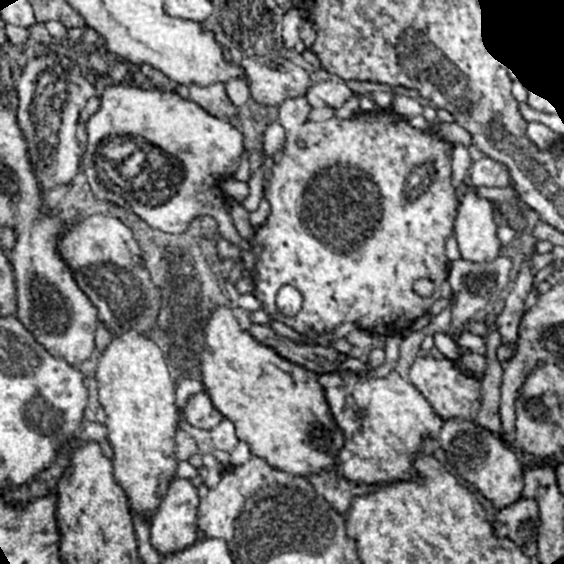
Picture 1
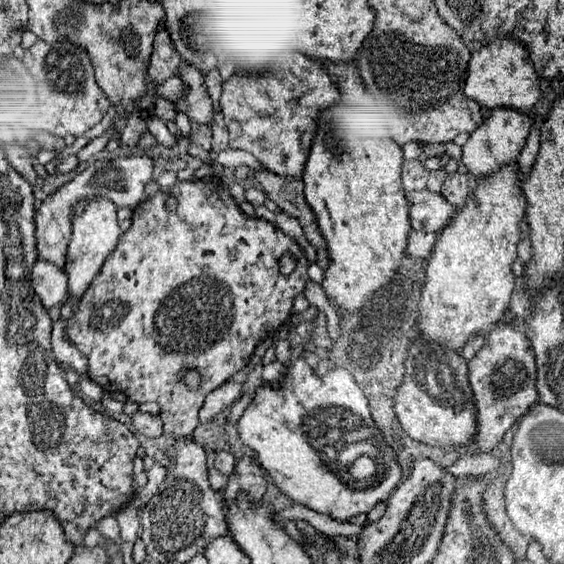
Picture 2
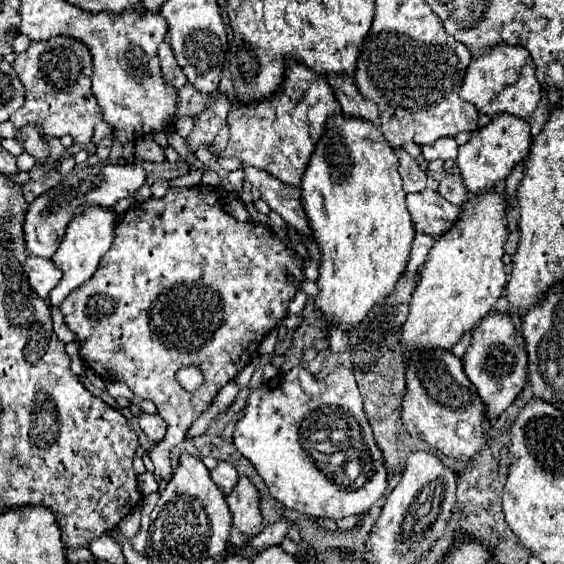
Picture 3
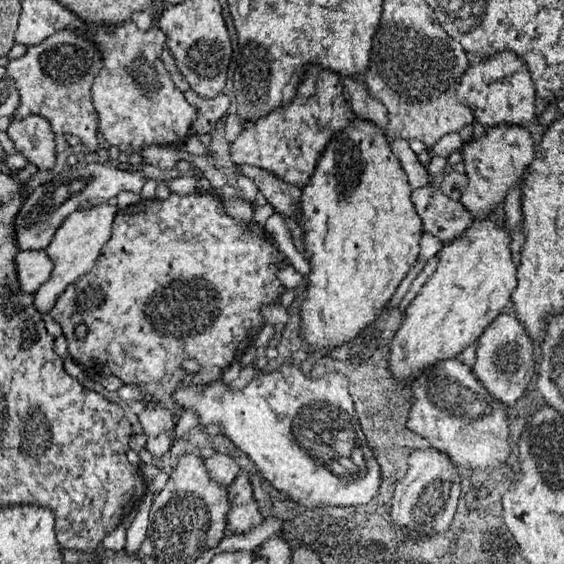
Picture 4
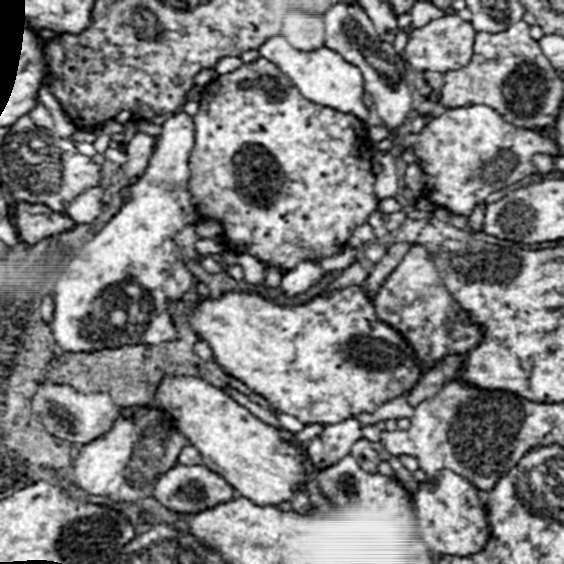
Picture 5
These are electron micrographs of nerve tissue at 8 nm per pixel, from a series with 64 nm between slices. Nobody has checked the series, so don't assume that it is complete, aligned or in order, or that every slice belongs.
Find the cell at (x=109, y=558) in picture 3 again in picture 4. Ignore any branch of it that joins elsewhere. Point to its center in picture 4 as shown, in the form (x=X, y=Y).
(x=117, y=541)

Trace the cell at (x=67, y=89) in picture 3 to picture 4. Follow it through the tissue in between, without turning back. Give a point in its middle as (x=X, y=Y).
(x=54, y=78)

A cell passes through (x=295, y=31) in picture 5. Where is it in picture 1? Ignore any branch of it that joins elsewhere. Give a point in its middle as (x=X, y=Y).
(x=485, y=172)

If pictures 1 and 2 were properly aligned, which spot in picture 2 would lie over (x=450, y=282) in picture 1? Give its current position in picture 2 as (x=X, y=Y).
(x=145, y=194)

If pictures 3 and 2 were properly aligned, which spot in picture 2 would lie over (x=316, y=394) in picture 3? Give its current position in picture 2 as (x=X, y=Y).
(x=315, y=390)

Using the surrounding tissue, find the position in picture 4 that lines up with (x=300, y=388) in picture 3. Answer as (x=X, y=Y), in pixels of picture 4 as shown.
(x=296, y=384)

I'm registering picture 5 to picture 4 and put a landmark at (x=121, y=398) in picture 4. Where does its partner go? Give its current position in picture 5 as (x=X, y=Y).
(x=174, y=116)

